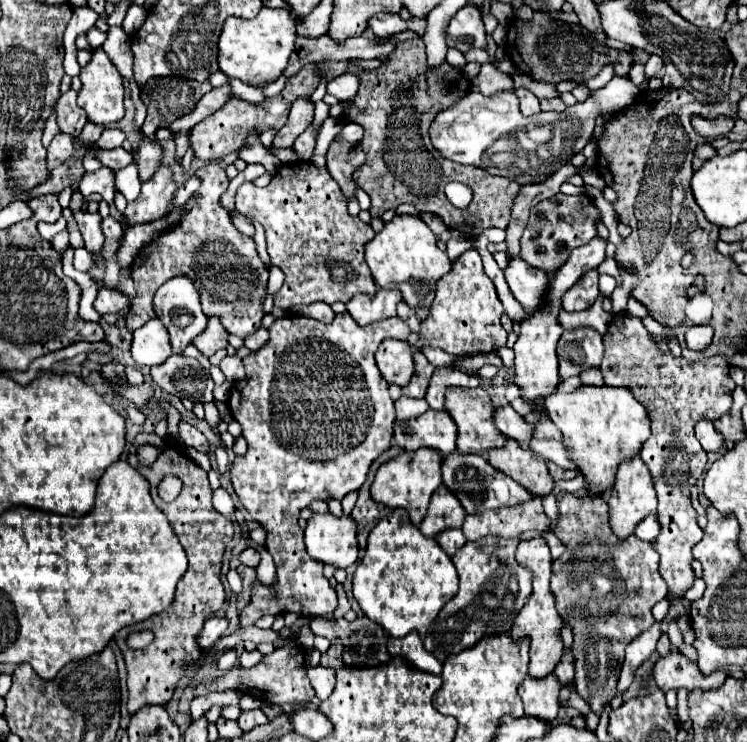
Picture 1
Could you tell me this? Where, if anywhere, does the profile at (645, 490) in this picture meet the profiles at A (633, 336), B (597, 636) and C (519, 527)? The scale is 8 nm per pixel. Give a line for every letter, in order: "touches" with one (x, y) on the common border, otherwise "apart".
A: touches (651, 480)
B: touches (610, 523)
C: apart

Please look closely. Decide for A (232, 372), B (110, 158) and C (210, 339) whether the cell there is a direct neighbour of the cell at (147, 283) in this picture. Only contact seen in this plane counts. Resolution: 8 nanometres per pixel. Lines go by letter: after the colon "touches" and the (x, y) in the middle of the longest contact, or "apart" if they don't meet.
A: apart
B: apart
C: touches (221, 323)

